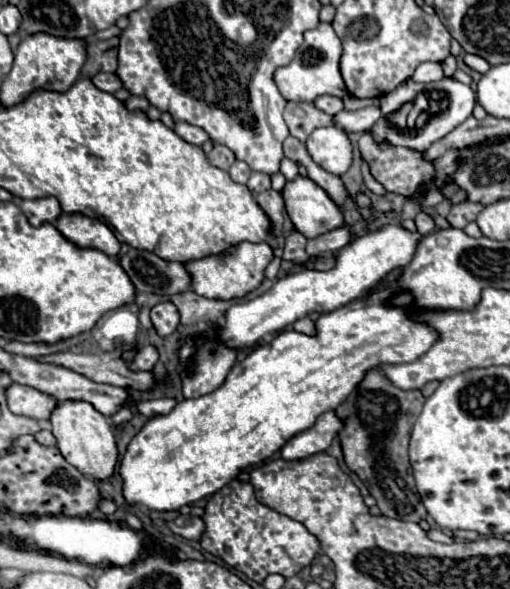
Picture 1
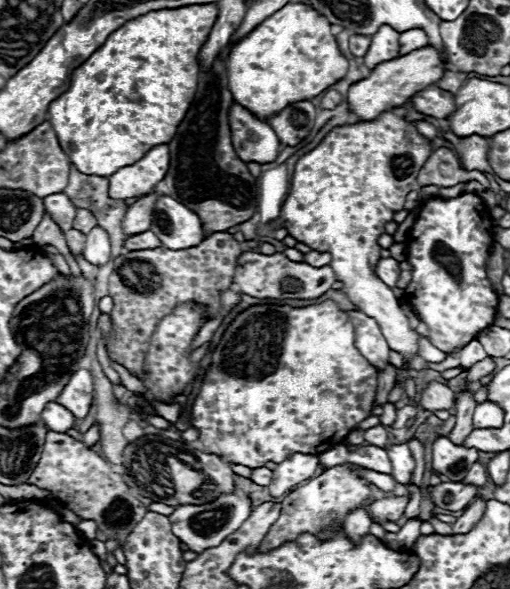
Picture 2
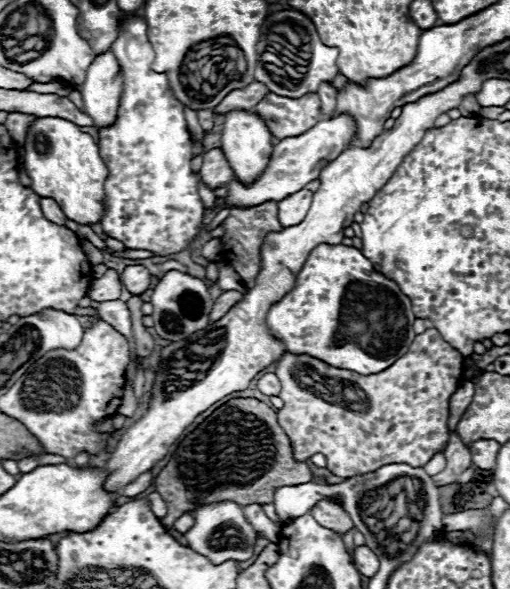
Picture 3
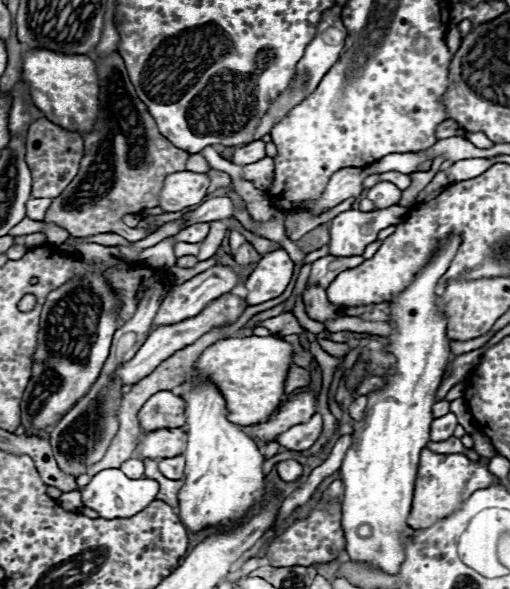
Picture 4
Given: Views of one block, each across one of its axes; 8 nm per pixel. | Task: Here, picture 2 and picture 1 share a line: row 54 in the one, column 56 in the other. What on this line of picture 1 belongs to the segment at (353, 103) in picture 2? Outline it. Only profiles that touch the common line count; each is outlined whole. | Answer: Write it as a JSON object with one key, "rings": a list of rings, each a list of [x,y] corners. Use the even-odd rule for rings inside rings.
{"rings":[[[62,400],[52,410],[50,424],[52,424],[52,434],[58,440],[58,450],[72,466],[76,466],[80,472],[92,476],[94,480],[106,480],[112,476],[116,460],[118,460],[118,448],[116,448],[110,420],[104,414],[100,414],[88,402]]]}

